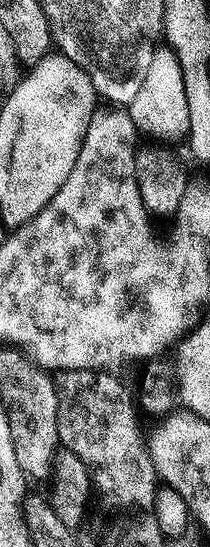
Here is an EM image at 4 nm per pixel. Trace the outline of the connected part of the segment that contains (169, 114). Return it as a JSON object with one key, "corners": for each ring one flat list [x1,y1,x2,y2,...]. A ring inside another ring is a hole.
{"corners":[[158,48,151,60,151,68,147,70,147,80,143,80,143,88,135,92,135,100,127,107,131,120,135,124,138,135,149,137,161,144,173,144,189,137,189,105,185,96,183,72,177,55,169,48]]}

